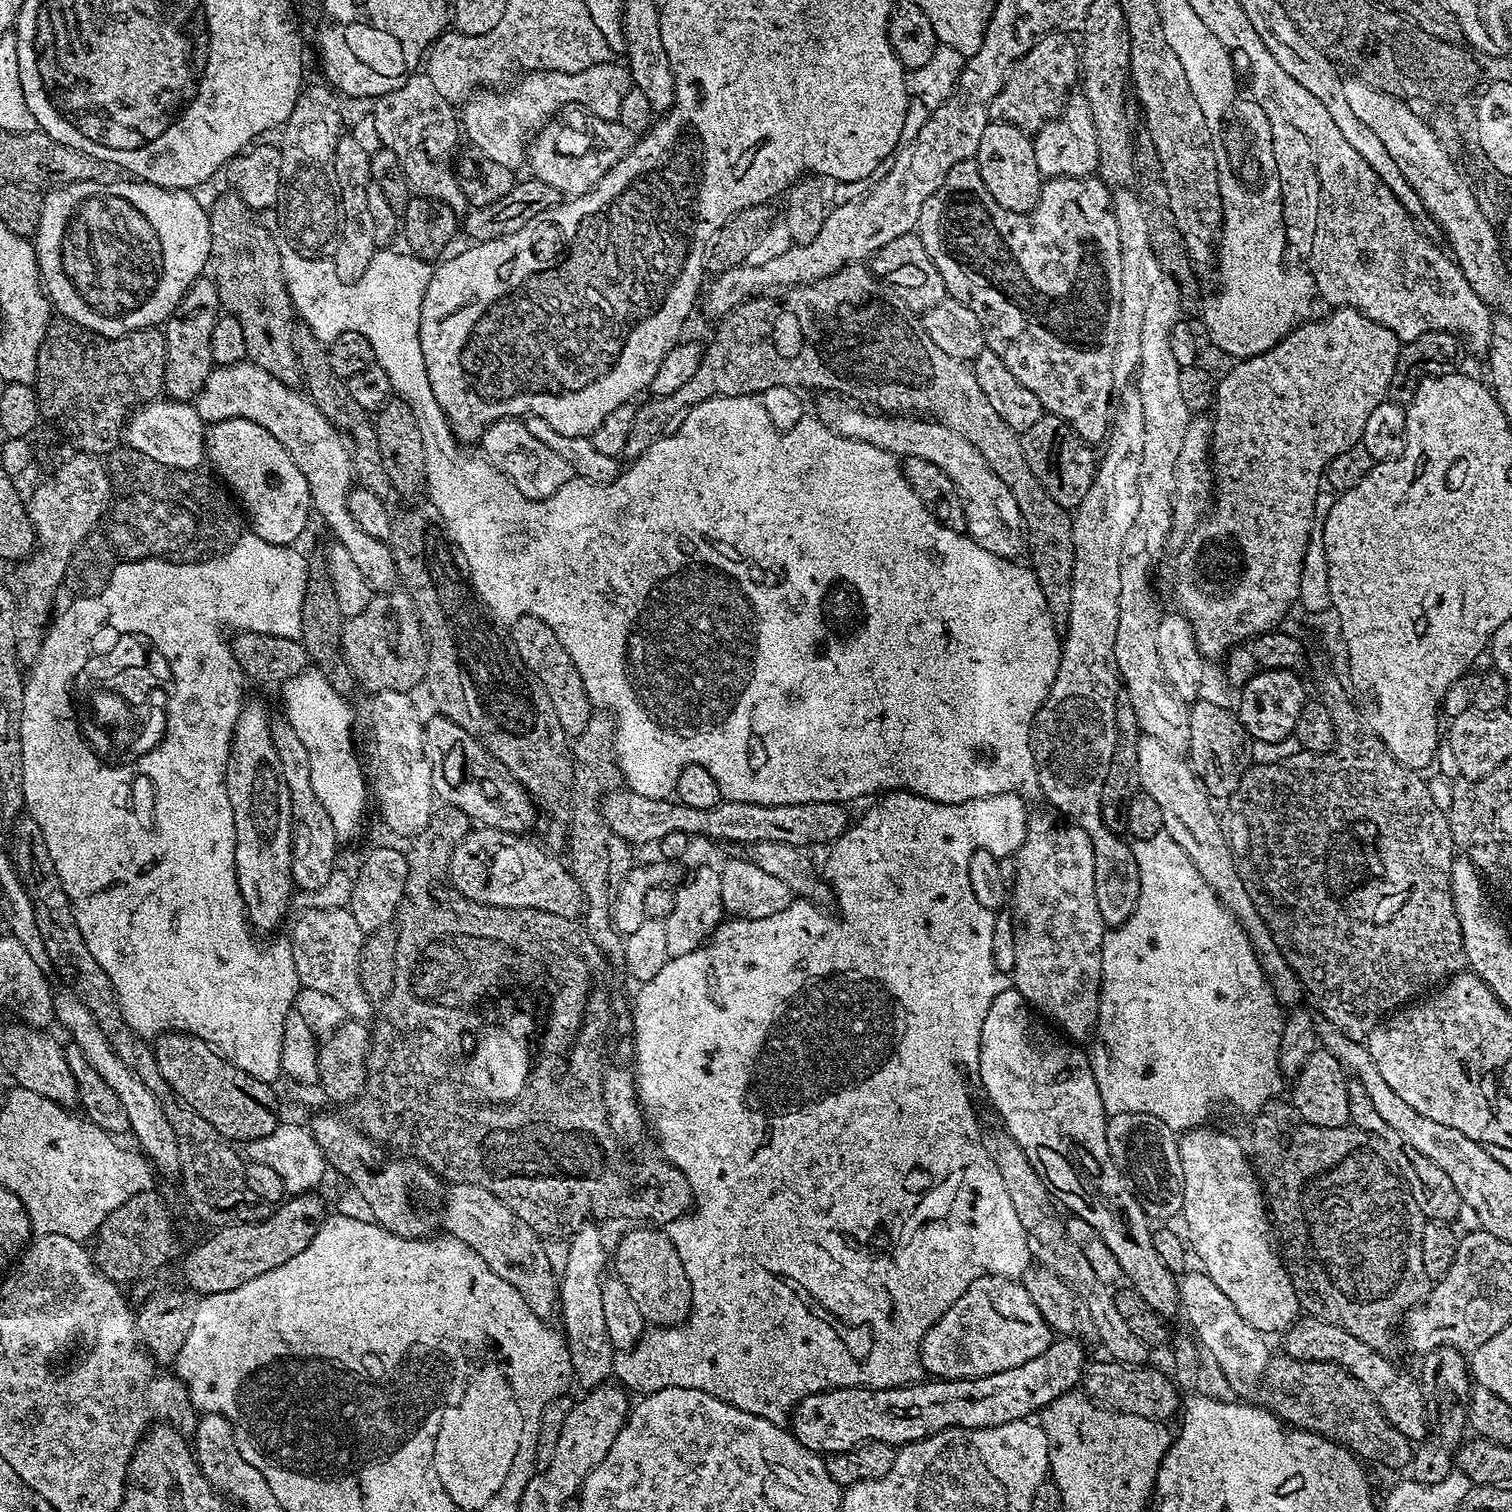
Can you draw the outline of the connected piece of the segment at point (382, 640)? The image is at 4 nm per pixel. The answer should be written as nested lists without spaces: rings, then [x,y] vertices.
[[[403,590],[373,595],[370,606],[366,606],[362,614],[347,617],[340,630],[340,645],[350,670],[356,676],[357,685],[364,687],[365,684],[369,688],[369,693],[384,690],[411,693],[415,690],[414,688],[424,684],[424,675],[428,665],[428,642],[424,639],[424,628],[420,624],[420,615],[416,613],[414,602]]]

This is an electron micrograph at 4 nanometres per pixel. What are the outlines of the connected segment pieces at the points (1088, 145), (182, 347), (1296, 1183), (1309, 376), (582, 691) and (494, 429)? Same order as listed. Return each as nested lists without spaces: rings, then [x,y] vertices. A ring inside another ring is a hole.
[[[1069,95],[1060,113],[1035,129],[1032,145],[1034,162],[1038,162],[1041,177],[1093,175],[1100,166],[1098,130],[1094,130],[1094,118],[1083,95]]]
[[[201,278],[192,283],[190,290],[186,290],[184,301],[175,308],[163,325],[166,342],[164,392],[171,399],[188,402],[202,390],[214,367],[210,354],[210,333],[214,330],[214,322],[220,315],[222,305],[215,279]]]
[[[1280,1098],[1269,1100],[1263,1108],[1255,1113],[1254,1119],[1256,1121],[1252,1124],[1252,1137],[1246,1140],[1246,1144],[1250,1149],[1252,1167],[1256,1169],[1256,1175],[1260,1178],[1260,1187],[1264,1190],[1266,1208],[1270,1213],[1275,1235],[1278,1237],[1278,1248],[1282,1253],[1284,1266],[1288,1269],[1288,1276],[1292,1280],[1296,1297],[1300,1299],[1301,1309],[1307,1315],[1319,1317],[1321,1320],[1328,1320],[1331,1324],[1342,1326],[1342,1330],[1354,1334],[1354,1338],[1366,1342],[1372,1348],[1377,1350],[1387,1349],[1388,1331],[1395,1324],[1397,1327],[1411,1308],[1415,1308],[1416,1305],[1424,1302],[1430,1287],[1428,1275],[1422,1266],[1422,1246],[1420,1245],[1426,1219],[1419,1212],[1418,1206],[1415,1205],[1412,1193],[1409,1192],[1404,1180],[1401,1179],[1401,1173],[1386,1159],[1384,1144],[1377,1139],[1373,1139],[1369,1133],[1364,1133],[1353,1126],[1342,1128],[1314,1126],[1298,1116],[1291,1103],[1284,1101],[1283,1104]]]
[[[1339,308],[1329,311],[1329,316],[1325,320],[1316,320],[1316,318],[1309,319],[1307,323],[1300,324],[1297,328],[1289,333],[1288,336],[1282,338],[1277,342],[1275,346],[1266,350],[1264,353],[1259,353],[1257,356],[1251,356],[1248,359],[1241,359],[1239,362],[1233,363],[1233,368],[1225,374],[1224,377],[1219,377],[1218,383],[1215,385],[1215,397],[1214,397],[1214,411],[1216,410],[1216,416],[1212,420],[1212,459],[1214,461],[1214,503],[1211,505],[1210,511],[1207,513],[1206,519],[1197,524],[1194,531],[1187,533],[1184,545],[1180,548],[1180,553],[1176,556],[1176,573],[1173,574],[1172,588],[1176,591],[1176,604],[1175,607],[1180,611],[1185,618],[1190,622],[1192,627],[1192,633],[1196,639],[1196,646],[1200,651],[1201,656],[1205,661],[1212,662],[1212,660],[1226,657],[1228,651],[1239,643],[1241,640],[1250,639],[1252,636],[1257,636],[1260,633],[1273,631],[1277,627],[1276,624],[1284,615],[1288,612],[1288,607],[1293,603],[1297,603],[1300,595],[1300,575],[1302,574],[1302,562],[1304,561],[1304,555],[1306,554],[1306,546],[1308,545],[1308,535],[1310,534],[1310,526],[1314,522],[1314,502],[1316,501],[1316,495],[1322,490],[1322,481],[1326,476],[1326,469],[1328,463],[1334,458],[1338,458],[1338,454],[1342,454],[1342,450],[1350,450],[1356,444],[1360,443],[1362,434],[1364,433],[1364,427],[1366,426],[1366,418],[1370,418],[1370,414],[1374,414],[1374,410],[1380,405],[1385,403],[1388,387],[1390,386],[1390,374],[1394,374],[1394,362],[1398,358],[1400,353],[1400,346],[1402,341],[1396,337],[1390,329],[1386,326],[1382,326],[1378,322],[1374,322],[1369,316],[1364,316],[1356,308]]]
[[[520,616],[511,621],[512,644],[522,663],[528,667],[532,678],[546,690],[546,698],[550,698],[550,706],[554,706],[554,714],[562,726],[565,736],[575,738],[586,730],[590,718],[594,714],[594,705],[586,694],[586,686],[582,682],[582,674],[578,674],[578,666],[566,654],[566,646],[558,642],[554,630],[533,616]]]
[[[505,418],[494,421],[485,428],[478,444],[479,447],[484,447],[483,459],[493,464],[521,494],[531,500],[546,498],[573,479],[574,473],[566,458],[550,450],[543,442],[538,442],[538,438],[526,430],[523,419]]]

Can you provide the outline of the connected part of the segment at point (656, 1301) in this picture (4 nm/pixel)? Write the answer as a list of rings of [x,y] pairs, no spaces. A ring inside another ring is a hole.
[[[652,1226],[636,1228],[628,1232],[616,1244],[614,1264],[616,1260],[615,1279],[621,1280],[628,1287],[638,1310],[642,1310],[642,1318],[652,1326],[675,1326],[687,1321],[692,1312],[692,1283],[686,1274],[686,1266],[682,1266],[682,1258],[678,1258],[678,1250],[674,1242],[670,1242],[667,1231],[657,1230]]]

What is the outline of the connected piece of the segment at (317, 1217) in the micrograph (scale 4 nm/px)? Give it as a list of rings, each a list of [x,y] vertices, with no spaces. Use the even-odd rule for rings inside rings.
[[[310,1191],[293,1195],[291,1198],[285,1199],[283,1203],[273,1211],[272,1215],[267,1216],[264,1220],[256,1220],[252,1224],[228,1222],[223,1226],[217,1227],[215,1231],[213,1231],[217,1232],[214,1233],[209,1240],[202,1241],[201,1244],[185,1258],[184,1276],[189,1280],[187,1283],[191,1285],[197,1293],[210,1296],[218,1294],[219,1292],[225,1292],[226,1290],[238,1290],[238,1286],[242,1286],[246,1282],[250,1282],[254,1278],[258,1278],[262,1274],[274,1270],[278,1266],[290,1262],[290,1258],[294,1258],[294,1254],[302,1254],[302,1250],[306,1250],[306,1246],[310,1246],[310,1242],[314,1242],[314,1234],[318,1234],[322,1222],[326,1219],[324,1200],[322,1197],[316,1195],[320,1194],[317,1194],[315,1191]]]

